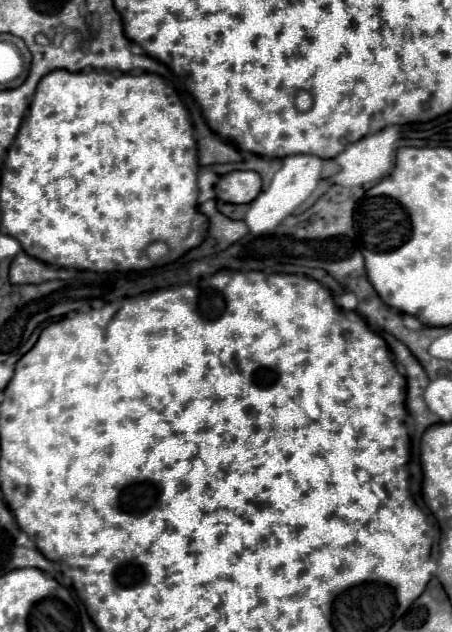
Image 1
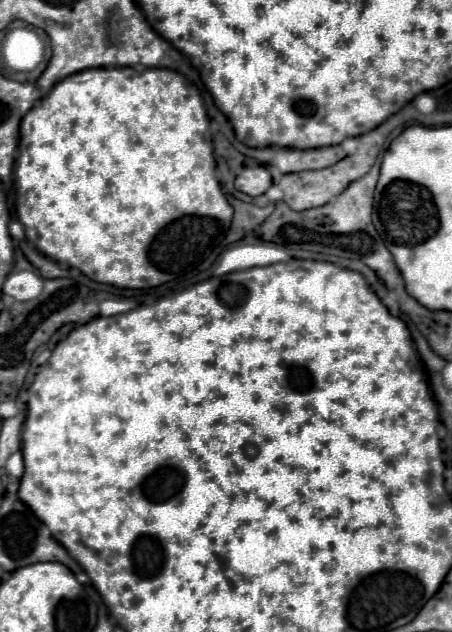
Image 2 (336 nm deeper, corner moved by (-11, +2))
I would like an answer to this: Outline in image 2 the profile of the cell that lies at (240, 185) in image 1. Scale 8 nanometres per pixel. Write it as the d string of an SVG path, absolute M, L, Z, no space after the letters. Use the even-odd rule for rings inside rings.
M258 165L258 167L246 167L234 181L236 189L246 193L246 195L252 195L252 197L258 197L262 193L268 191L268 187L272 185L272 177L270 177L270 171L264 167L264 165Z

